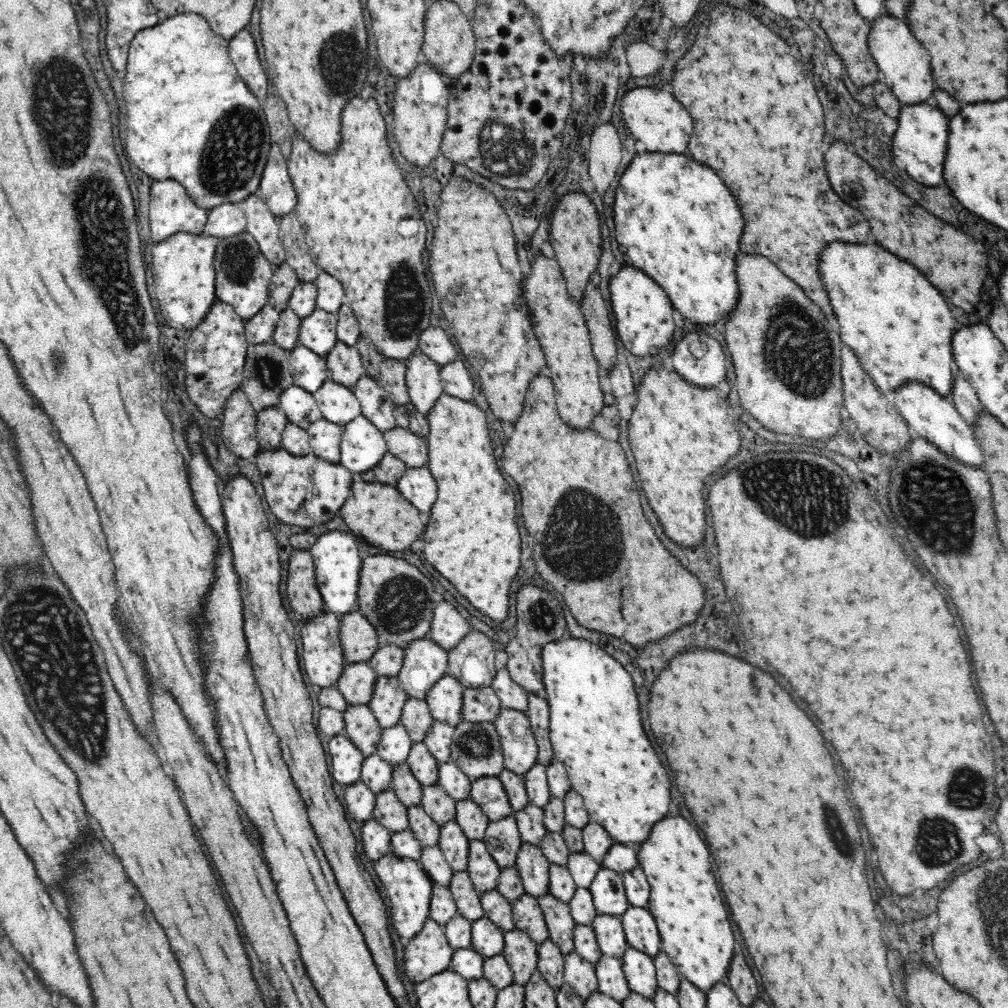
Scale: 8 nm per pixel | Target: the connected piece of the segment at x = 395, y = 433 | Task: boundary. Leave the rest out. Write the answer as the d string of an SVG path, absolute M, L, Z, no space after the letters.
M398 426L383 433L383 437L387 450L405 462L407 468L427 465L429 454L426 438Z

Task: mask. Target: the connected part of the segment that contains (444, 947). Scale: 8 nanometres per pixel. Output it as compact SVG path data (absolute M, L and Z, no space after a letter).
M428 918L422 932L404 942L404 947L404 973L414 983L422 982L430 976L450 970L454 949L446 938L443 926L434 919Z

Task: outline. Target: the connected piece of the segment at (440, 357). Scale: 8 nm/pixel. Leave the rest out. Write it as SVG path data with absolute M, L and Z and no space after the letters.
M442 328L424 330L424 332L420 333L420 338L418 338L418 346L422 353L430 357L441 368L458 358L462 358L458 357L456 346L452 344L452 340Z

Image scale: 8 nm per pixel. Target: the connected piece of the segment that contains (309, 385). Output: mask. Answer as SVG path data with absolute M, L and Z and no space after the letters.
M300 344L291 351L289 362L293 384L308 392L316 392L330 378L325 358Z

